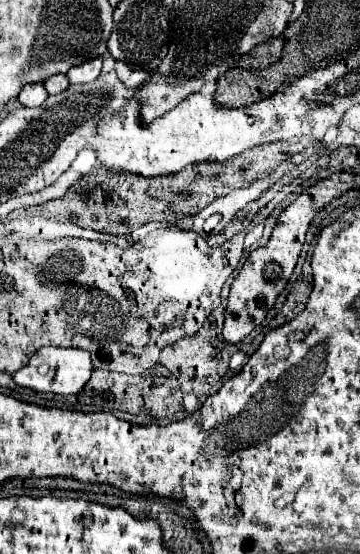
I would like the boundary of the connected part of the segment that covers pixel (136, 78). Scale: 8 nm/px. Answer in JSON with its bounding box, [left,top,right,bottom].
[123,70,154,87]

